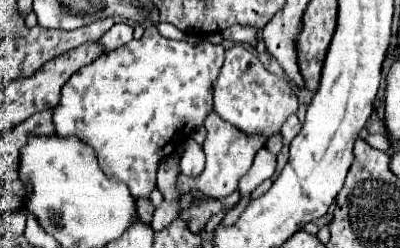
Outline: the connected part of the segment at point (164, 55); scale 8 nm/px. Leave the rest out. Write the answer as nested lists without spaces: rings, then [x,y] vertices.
[[[150,25],[142,39],[132,39],[128,45],[100,55],[66,81],[60,103],[54,109],[56,135],[78,137],[82,143],[90,145],[108,177],[126,183],[134,197],[148,199],[156,189],[156,169],[160,161],[178,151],[212,111],[212,83],[220,75],[224,55],[224,45],[214,45],[210,41],[192,45],[188,41],[166,39]]]

